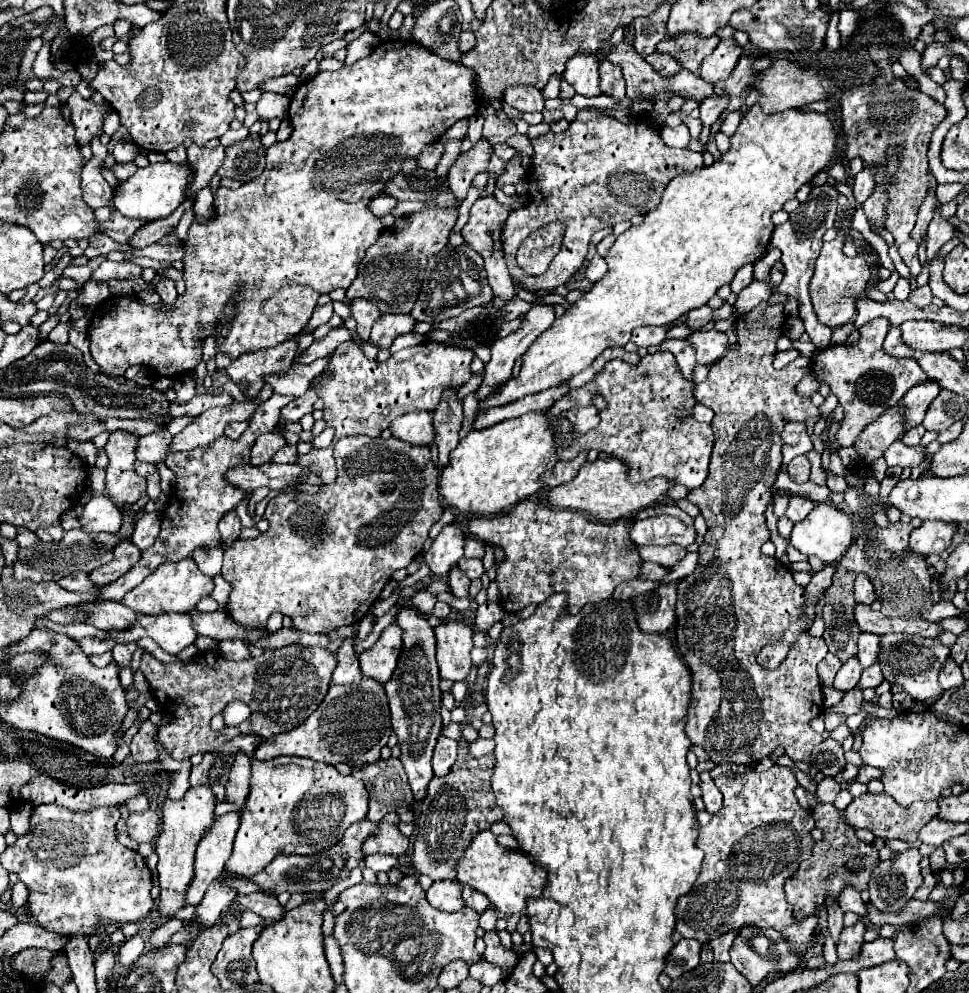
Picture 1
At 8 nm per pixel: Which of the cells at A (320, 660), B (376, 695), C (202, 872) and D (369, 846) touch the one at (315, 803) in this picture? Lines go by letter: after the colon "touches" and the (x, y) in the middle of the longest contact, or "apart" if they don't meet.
A: apart
B: touches (294, 756)
C: touches (233, 841)
D: apart

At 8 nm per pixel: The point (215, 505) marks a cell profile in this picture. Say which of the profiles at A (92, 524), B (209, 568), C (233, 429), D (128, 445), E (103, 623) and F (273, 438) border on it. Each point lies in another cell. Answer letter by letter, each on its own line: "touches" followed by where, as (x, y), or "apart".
A: apart
B: touches (204, 548)
C: touches (239, 436)
D: apart
E: touches (107, 600)
F: touches (255, 440)

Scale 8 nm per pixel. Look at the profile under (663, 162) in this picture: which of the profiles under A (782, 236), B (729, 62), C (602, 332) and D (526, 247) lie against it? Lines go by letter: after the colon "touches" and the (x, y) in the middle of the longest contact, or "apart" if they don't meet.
A: apart
B: apart
C: touches (668, 183)
D: touches (530, 235)

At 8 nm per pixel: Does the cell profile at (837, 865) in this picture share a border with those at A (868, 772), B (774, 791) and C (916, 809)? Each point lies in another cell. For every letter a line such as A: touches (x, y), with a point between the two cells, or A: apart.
A: apart
B: touches (787, 878)
C: touches (847, 820)

